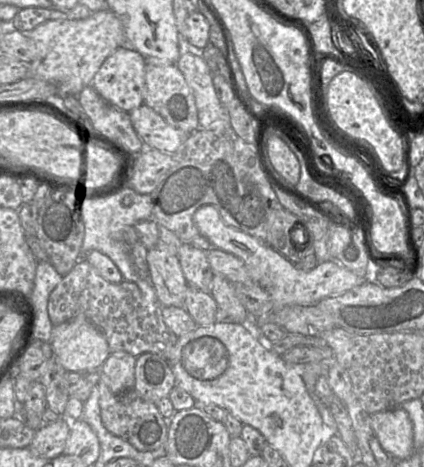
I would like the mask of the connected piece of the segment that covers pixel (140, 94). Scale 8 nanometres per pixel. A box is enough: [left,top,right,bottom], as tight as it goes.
[91,32,146,112]

